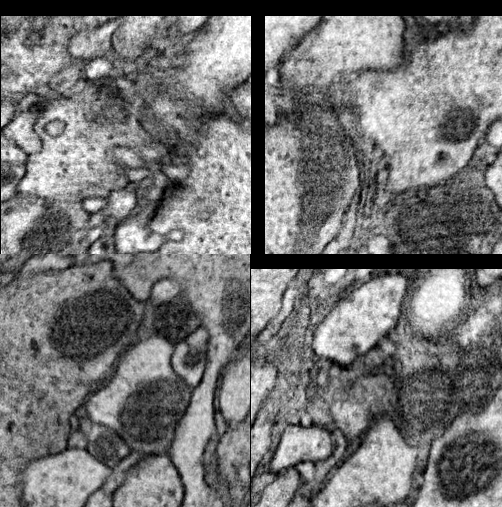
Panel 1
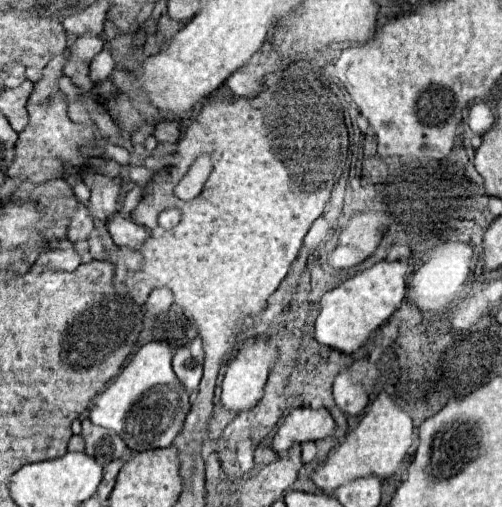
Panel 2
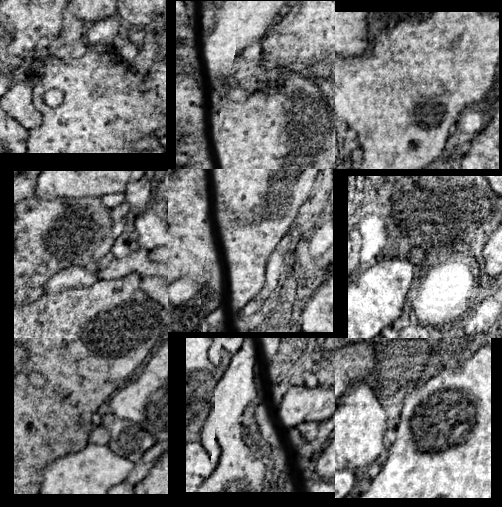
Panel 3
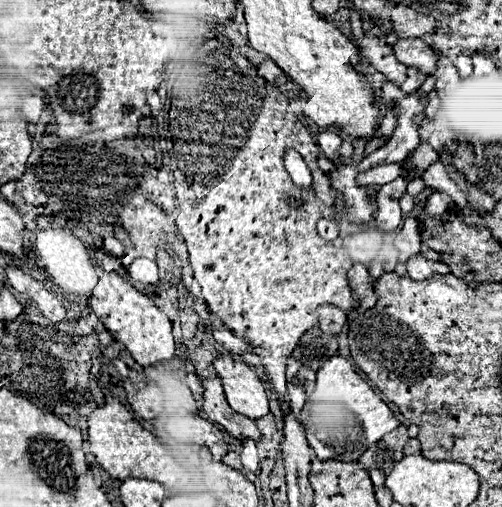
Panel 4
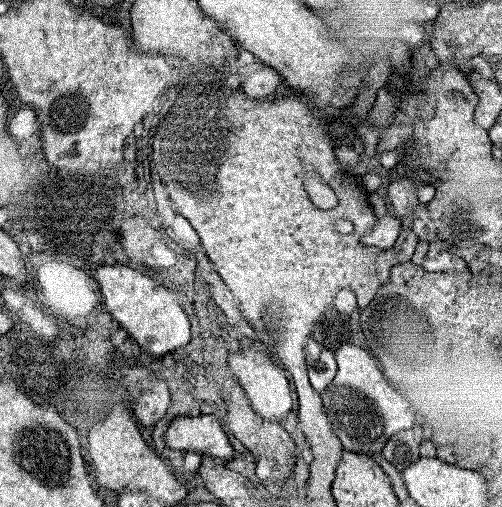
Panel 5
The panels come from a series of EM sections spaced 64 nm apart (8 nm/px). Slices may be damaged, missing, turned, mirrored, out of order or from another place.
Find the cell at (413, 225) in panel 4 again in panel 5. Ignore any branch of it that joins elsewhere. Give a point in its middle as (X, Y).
(421, 221)

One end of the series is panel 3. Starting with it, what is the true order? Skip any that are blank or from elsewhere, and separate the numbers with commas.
3, 1, 5, 2, 4

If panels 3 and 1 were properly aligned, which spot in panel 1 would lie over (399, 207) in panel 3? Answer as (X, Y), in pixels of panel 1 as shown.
(406, 225)

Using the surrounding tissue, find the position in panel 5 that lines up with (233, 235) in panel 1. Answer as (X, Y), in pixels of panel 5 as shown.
(286, 220)

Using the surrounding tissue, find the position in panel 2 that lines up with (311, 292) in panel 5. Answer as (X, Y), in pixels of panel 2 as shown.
(198, 286)

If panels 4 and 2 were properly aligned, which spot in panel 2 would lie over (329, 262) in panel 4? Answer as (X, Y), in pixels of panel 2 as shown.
(164, 250)

